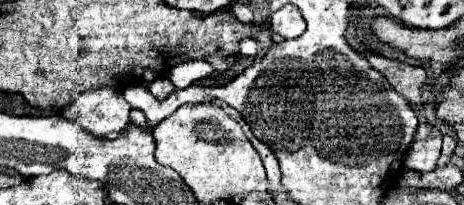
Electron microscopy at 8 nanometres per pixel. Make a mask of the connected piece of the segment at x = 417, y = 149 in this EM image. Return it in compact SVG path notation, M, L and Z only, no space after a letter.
M432 136L426 140L416 140L408 148L404 156L404 168L414 172L430 172L436 168L436 160L440 158L442 136Z

